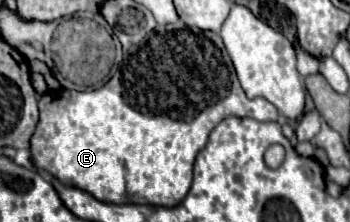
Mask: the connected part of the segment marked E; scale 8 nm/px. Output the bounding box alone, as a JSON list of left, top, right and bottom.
[32,22,278,206]

